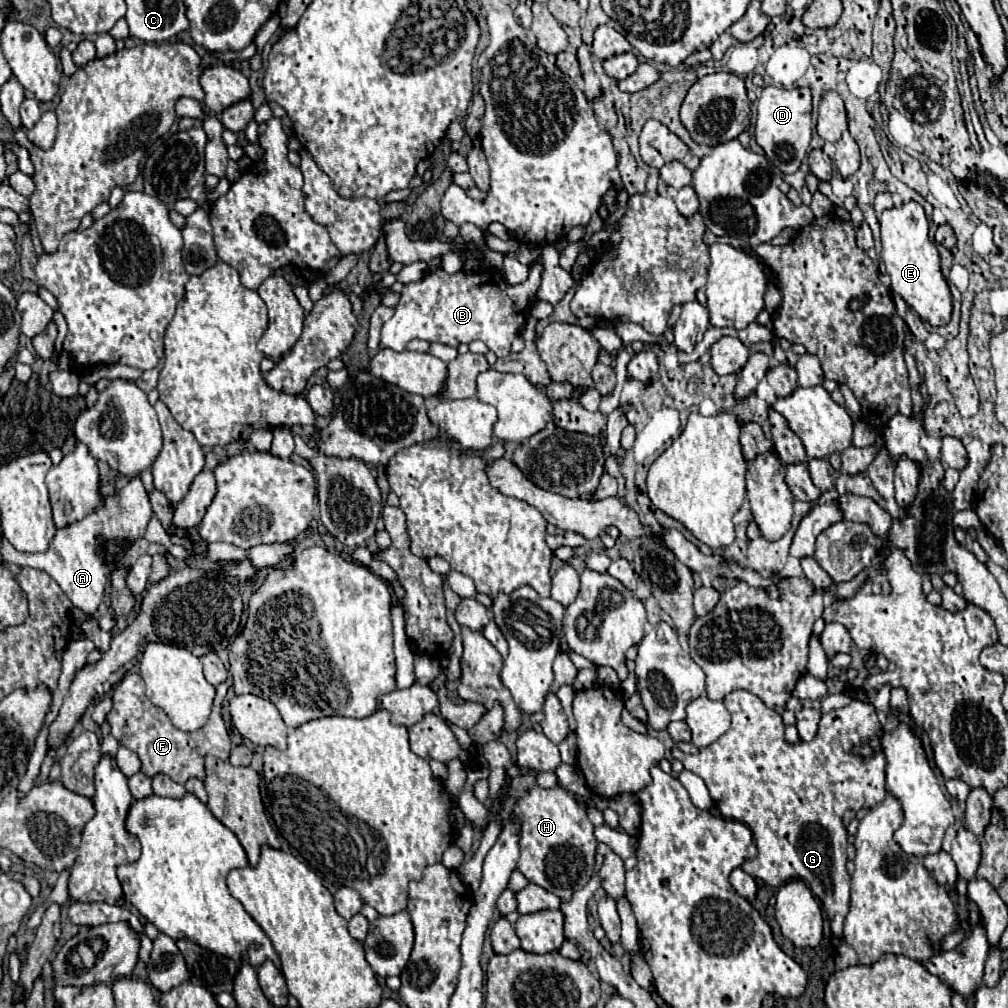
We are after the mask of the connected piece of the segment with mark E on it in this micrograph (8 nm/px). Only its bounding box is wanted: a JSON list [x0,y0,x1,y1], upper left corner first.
[880,201,952,327]

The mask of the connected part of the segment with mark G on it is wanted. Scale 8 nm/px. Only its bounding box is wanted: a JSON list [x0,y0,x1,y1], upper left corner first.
[672,691,886,939]

